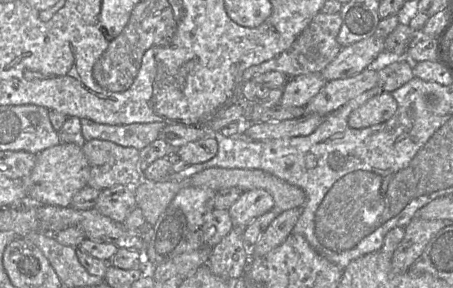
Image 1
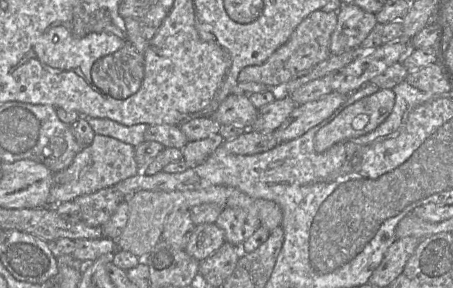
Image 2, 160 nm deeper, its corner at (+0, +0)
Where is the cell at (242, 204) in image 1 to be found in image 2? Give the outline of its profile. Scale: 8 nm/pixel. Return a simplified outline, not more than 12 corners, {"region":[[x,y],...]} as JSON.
{"region":[[226,207],[216,221],[241,245],[261,226],[256,213]]}

